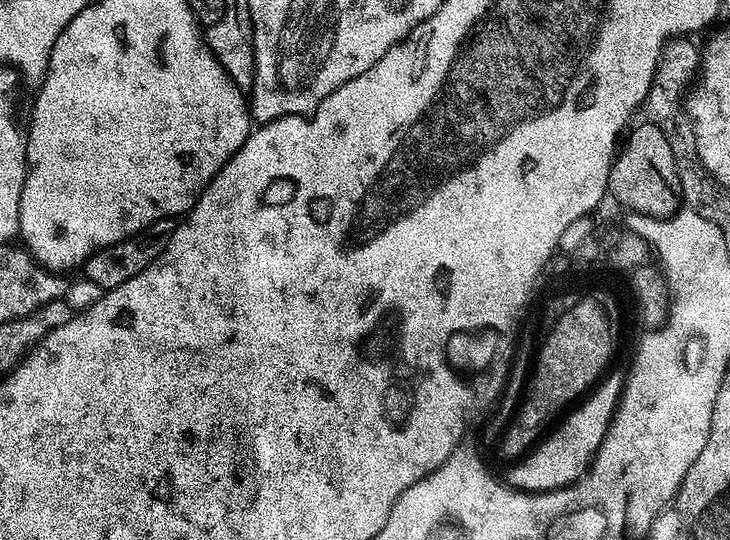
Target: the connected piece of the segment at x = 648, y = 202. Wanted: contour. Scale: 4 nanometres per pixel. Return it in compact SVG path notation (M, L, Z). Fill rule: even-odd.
M643 122L631 129L628 149L615 157L608 171L608 192L628 212L637 212L655 220L667 220L681 211L684 195L682 182L678 182L678 166L674 166L674 154L670 142L660 126Z

